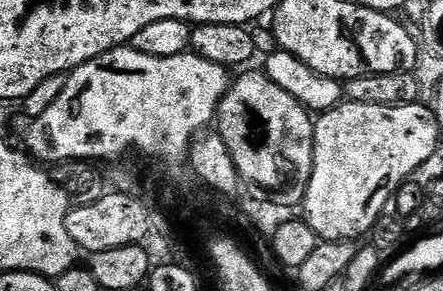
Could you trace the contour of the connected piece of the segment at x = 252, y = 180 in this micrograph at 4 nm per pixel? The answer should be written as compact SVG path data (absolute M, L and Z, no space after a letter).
M264 71L244 72L230 83L217 108L216 131L223 138L240 179L258 197L296 209L304 205L313 173L314 117L287 90L275 86Z

